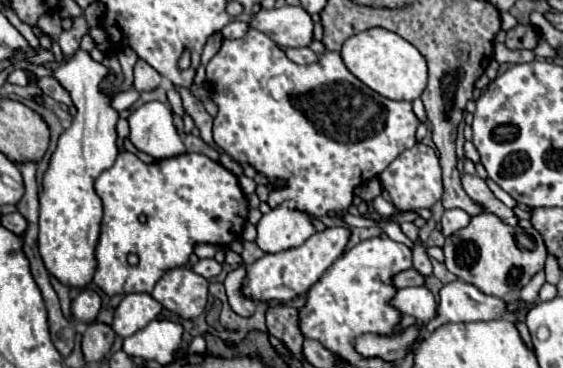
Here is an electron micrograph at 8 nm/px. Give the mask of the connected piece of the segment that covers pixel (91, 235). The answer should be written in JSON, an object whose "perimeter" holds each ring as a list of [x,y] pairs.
{"perimeter":[[[78,49],[58,69],[52,71],[52,77],[68,91],[76,107],[76,115],[72,125],[60,135],[56,151],[52,153],[42,179],[38,243],[46,269],[60,283],[70,287],[84,287],[92,279],[94,247],[98,243],[102,221],[102,201],[94,193],[94,181],[114,163],[118,155],[116,123],[120,115],[112,107],[114,95],[106,95],[100,87],[108,73],[112,73],[112,69],[94,61],[92,55],[84,49]]]}

